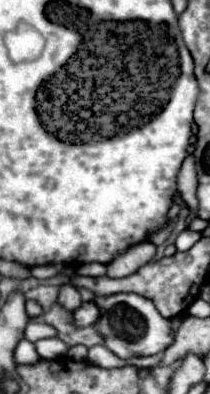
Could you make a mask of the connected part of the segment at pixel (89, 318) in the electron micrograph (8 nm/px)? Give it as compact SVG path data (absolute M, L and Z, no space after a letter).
M83 302L77 310L73 310L73 326L77 328L85 328L95 324L99 318L99 310L95 306L95 302Z

